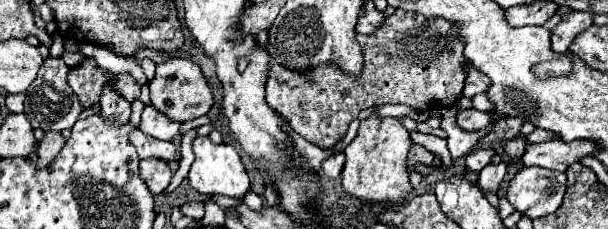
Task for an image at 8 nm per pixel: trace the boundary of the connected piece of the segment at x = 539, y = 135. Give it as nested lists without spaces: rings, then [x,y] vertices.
[[[535,129],[533,133],[529,133],[527,135],[527,141],[529,143],[541,143],[541,141],[551,141],[551,139],[555,139],[556,135],[553,131],[545,131],[545,129]]]

